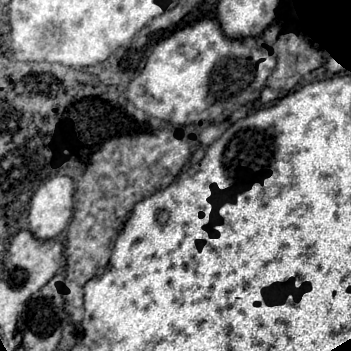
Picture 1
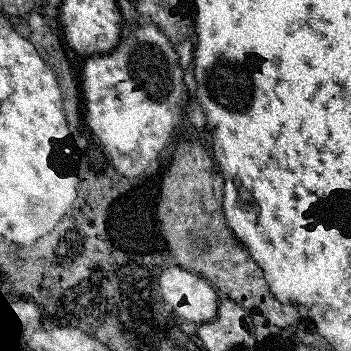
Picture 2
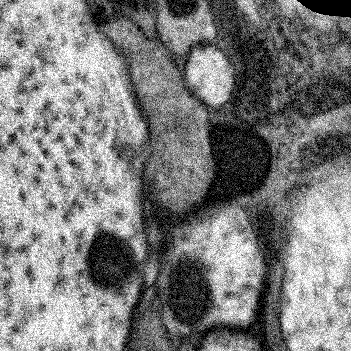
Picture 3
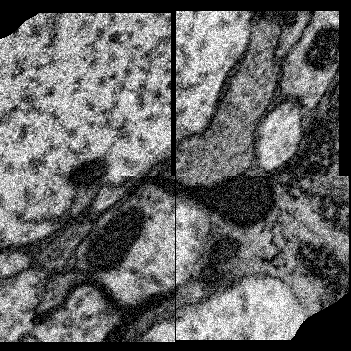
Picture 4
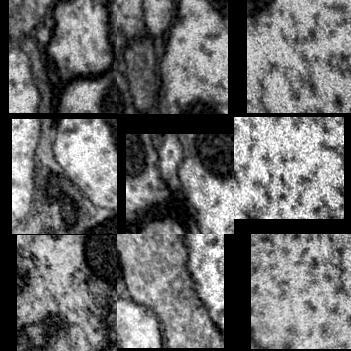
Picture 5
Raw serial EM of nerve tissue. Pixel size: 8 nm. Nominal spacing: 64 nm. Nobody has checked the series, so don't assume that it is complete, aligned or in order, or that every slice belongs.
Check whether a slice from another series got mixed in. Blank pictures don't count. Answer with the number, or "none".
none

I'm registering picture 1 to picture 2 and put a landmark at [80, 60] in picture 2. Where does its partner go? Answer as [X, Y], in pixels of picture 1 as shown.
[207, 9]

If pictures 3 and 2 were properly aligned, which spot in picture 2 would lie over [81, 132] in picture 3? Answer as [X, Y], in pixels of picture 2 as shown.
[292, 203]

